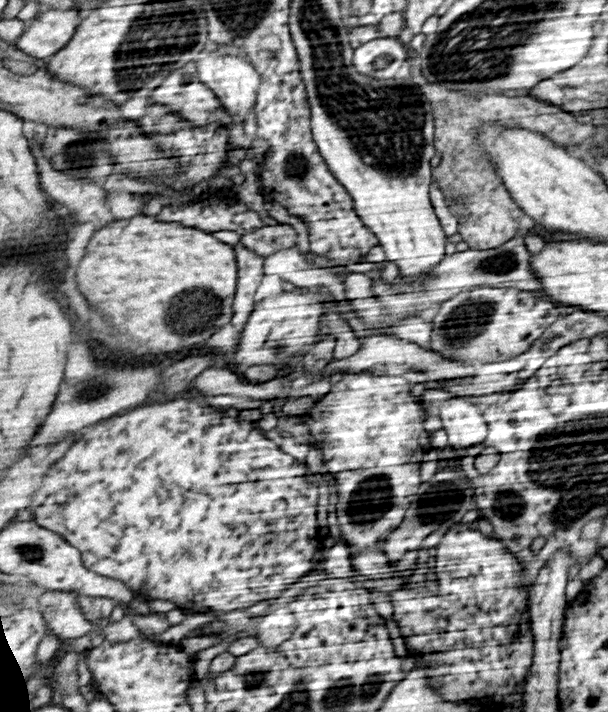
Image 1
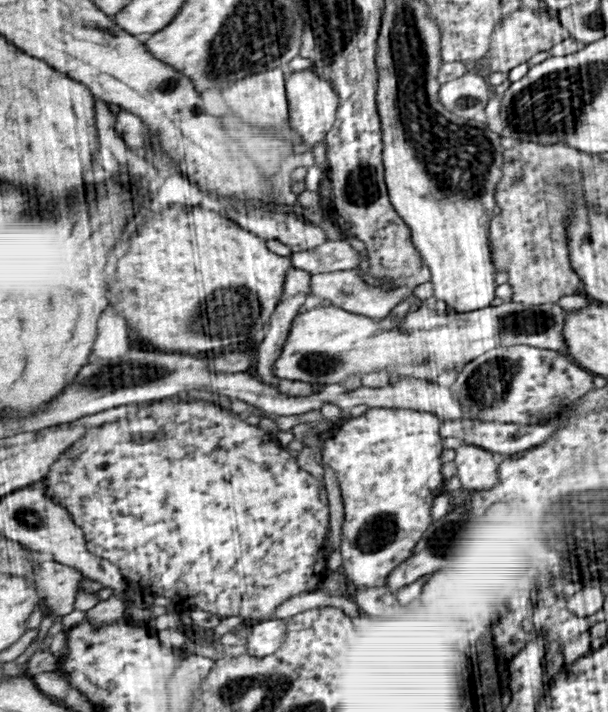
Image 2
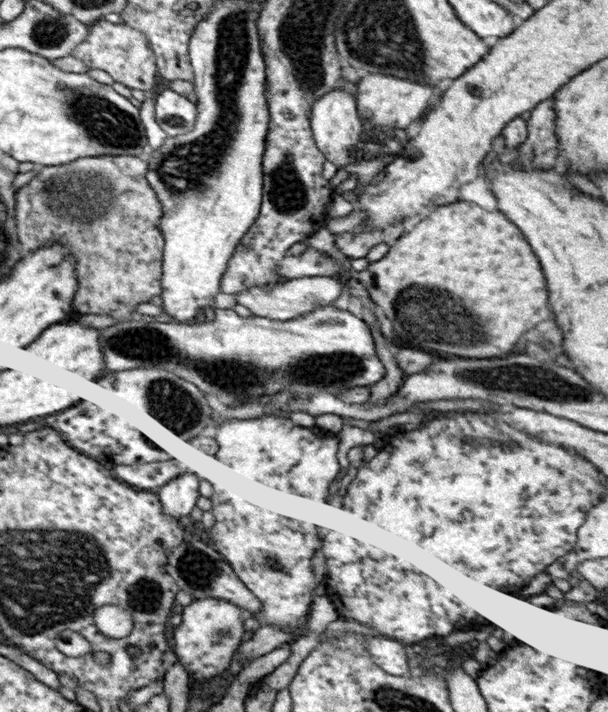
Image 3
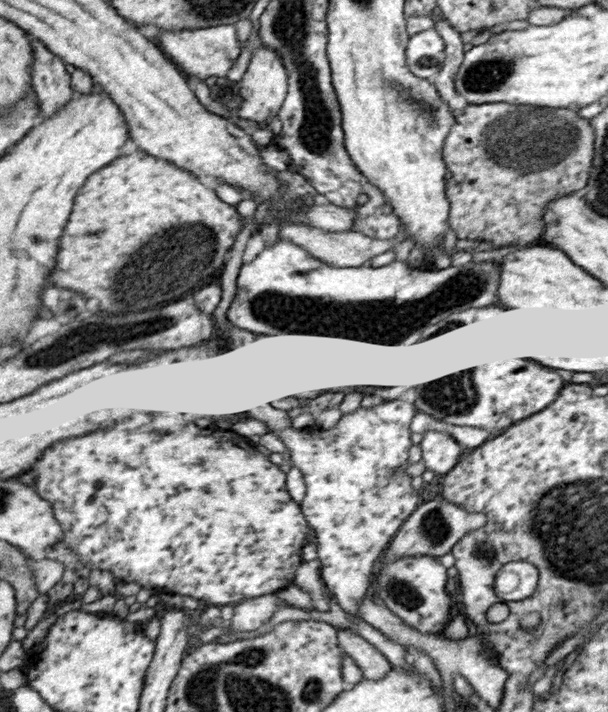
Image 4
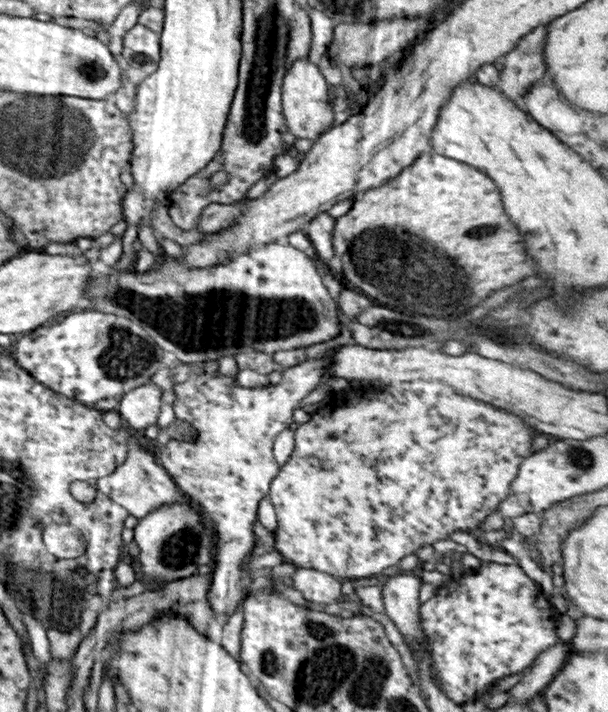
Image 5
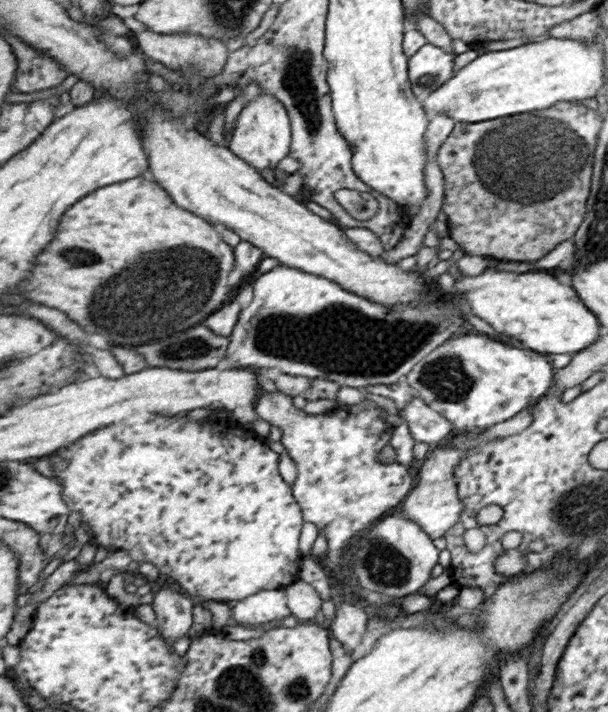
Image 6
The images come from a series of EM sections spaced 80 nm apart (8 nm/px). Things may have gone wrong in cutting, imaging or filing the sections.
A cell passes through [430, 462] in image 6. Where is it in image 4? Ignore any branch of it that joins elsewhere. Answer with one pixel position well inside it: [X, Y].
[436, 527]

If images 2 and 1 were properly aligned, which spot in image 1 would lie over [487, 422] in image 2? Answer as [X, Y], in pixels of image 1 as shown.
[460, 372]

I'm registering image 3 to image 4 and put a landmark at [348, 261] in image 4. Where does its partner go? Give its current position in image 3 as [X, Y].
[269, 310]

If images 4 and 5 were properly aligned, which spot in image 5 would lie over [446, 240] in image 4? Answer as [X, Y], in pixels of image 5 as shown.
[121, 238]

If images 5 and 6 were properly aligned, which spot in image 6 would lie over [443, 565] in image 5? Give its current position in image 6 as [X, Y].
[131, 589]

